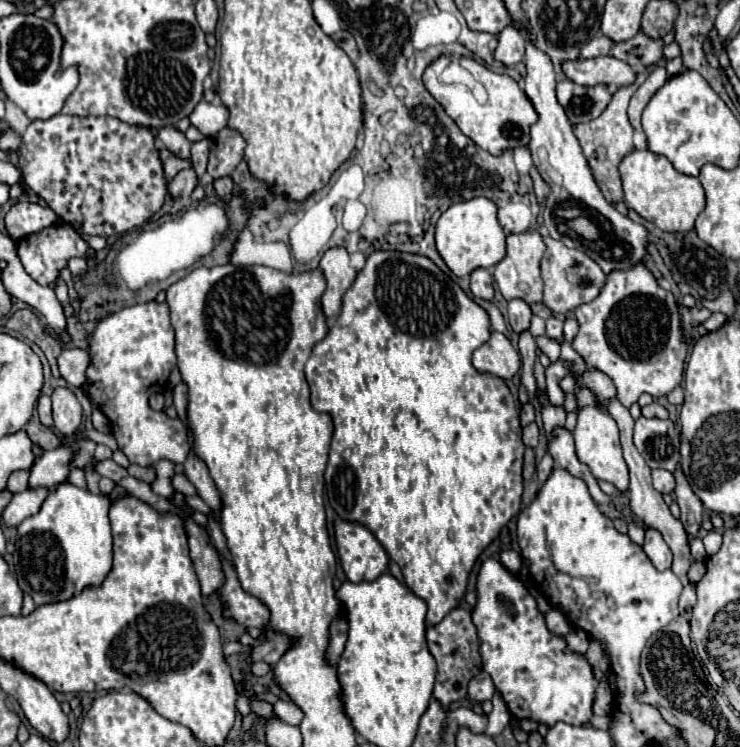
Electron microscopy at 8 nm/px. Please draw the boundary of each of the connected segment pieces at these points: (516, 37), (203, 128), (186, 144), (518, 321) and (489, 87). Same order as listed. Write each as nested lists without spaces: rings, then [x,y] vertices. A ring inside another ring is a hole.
[[[506,27],[500,33],[498,47],[494,51],[494,59],[500,61],[506,67],[520,63],[524,59],[524,43],[526,43],[526,39],[524,39],[524,35],[518,29]]]
[[[200,101],[190,115],[190,123],[204,137],[214,137],[220,129],[226,127],[226,121],[228,121],[228,109],[224,105],[214,105],[206,101]]]
[[[164,127],[162,131],[158,131],[158,137],[172,155],[180,159],[190,159],[190,141],[184,137],[184,133],[176,131],[174,127]]]
[[[514,299],[508,303],[508,321],[512,325],[514,333],[524,333],[530,329],[530,319],[532,319],[532,311],[528,307],[528,303]]]
[[[442,55],[424,71],[424,85],[460,131],[490,155],[498,157],[506,149],[528,147],[528,133],[538,121],[538,113],[512,77],[492,73],[470,57],[454,59],[450,55]]]

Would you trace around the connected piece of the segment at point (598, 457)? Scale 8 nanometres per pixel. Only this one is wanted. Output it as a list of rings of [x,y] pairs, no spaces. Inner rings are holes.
[[[596,405],[584,407],[578,411],[578,423],[574,429],[574,441],[576,441],[576,453],[578,459],[590,467],[592,475],[596,479],[604,479],[612,483],[622,495],[628,491],[628,465],[624,461],[622,449],[620,449],[620,433],[616,429],[616,421],[612,421],[610,415],[602,413]]]

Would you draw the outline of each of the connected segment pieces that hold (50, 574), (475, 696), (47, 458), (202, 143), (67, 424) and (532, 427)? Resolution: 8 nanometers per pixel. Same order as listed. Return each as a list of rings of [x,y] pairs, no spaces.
[[[62,483],[52,495],[46,497],[42,509],[24,519],[18,525],[16,551],[14,551],[14,575],[20,589],[34,599],[36,605],[48,605],[58,601],[68,601],[80,595],[86,587],[102,585],[104,577],[112,569],[112,533],[108,521],[110,499],[104,495],[92,495],[86,489],[80,489],[72,483]]]
[[[484,671],[480,675],[476,675],[468,685],[468,697],[478,703],[488,701],[494,695],[494,691],[496,691],[496,687],[494,687],[492,679],[488,677],[488,673],[484,673]]]
[[[58,447],[44,451],[30,471],[30,487],[54,487],[68,477],[70,463],[76,459],[78,451],[72,447]]]
[[[200,139],[200,141],[192,143],[192,169],[196,171],[198,177],[202,177],[206,173],[208,149],[210,149],[210,141],[208,139]]]
[[[66,387],[54,389],[52,409],[54,409],[56,431],[62,435],[74,435],[82,423],[82,407],[80,407],[76,395]]]
[[[536,423],[526,425],[522,439],[524,439],[524,443],[526,443],[528,447],[536,447],[536,445],[538,445],[538,425],[536,425]]]

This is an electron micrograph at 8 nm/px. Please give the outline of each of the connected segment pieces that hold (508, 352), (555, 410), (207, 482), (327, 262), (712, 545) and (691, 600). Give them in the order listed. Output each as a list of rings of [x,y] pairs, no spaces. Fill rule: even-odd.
[[[492,333],[492,337],[474,351],[472,365],[478,373],[488,373],[504,381],[512,379],[520,369],[520,353],[502,333]]]
[[[546,407],[542,411],[542,421],[544,421],[544,429],[546,429],[546,439],[552,441],[552,433],[554,429],[558,427],[564,427],[564,421],[566,421],[566,413],[562,407]]]
[[[190,453],[190,457],[184,463],[184,475],[188,477],[188,481],[196,487],[198,495],[204,499],[204,503],[208,503],[216,513],[220,511],[220,493],[208,473],[208,467]]]
[[[344,247],[328,249],[320,261],[320,269],[326,279],[326,291],[322,295],[322,311],[326,317],[334,317],[340,311],[342,297],[356,279],[356,271],[350,265],[350,257]]]
[[[710,531],[710,533],[706,533],[706,537],[702,541],[704,541],[704,547],[706,547],[706,553],[714,555],[720,549],[720,545],[722,545],[722,533]]]
[[[686,583],[686,585],[684,585],[684,591],[682,591],[682,595],[680,595],[680,609],[682,609],[682,611],[688,611],[688,609],[694,607],[694,603],[696,603],[694,585],[692,585],[692,583]]]

